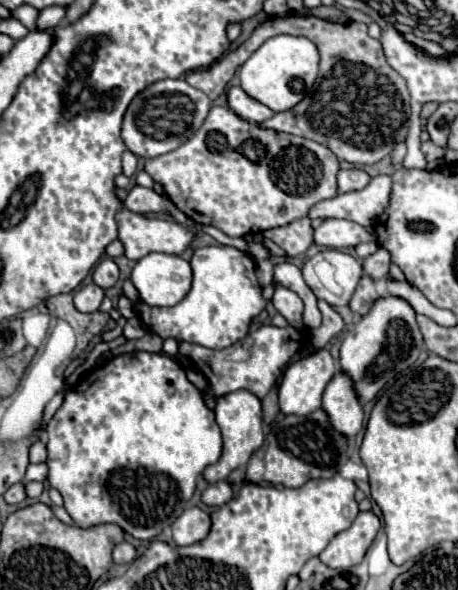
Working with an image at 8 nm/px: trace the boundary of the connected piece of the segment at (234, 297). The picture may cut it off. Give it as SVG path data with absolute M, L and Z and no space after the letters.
M201 246L193 250L189 264L193 270L189 294L171 308L141 304L139 318L161 338L175 338L217 350L235 344L247 334L249 322L265 308L261 286L255 278L255 260L235 246Z

